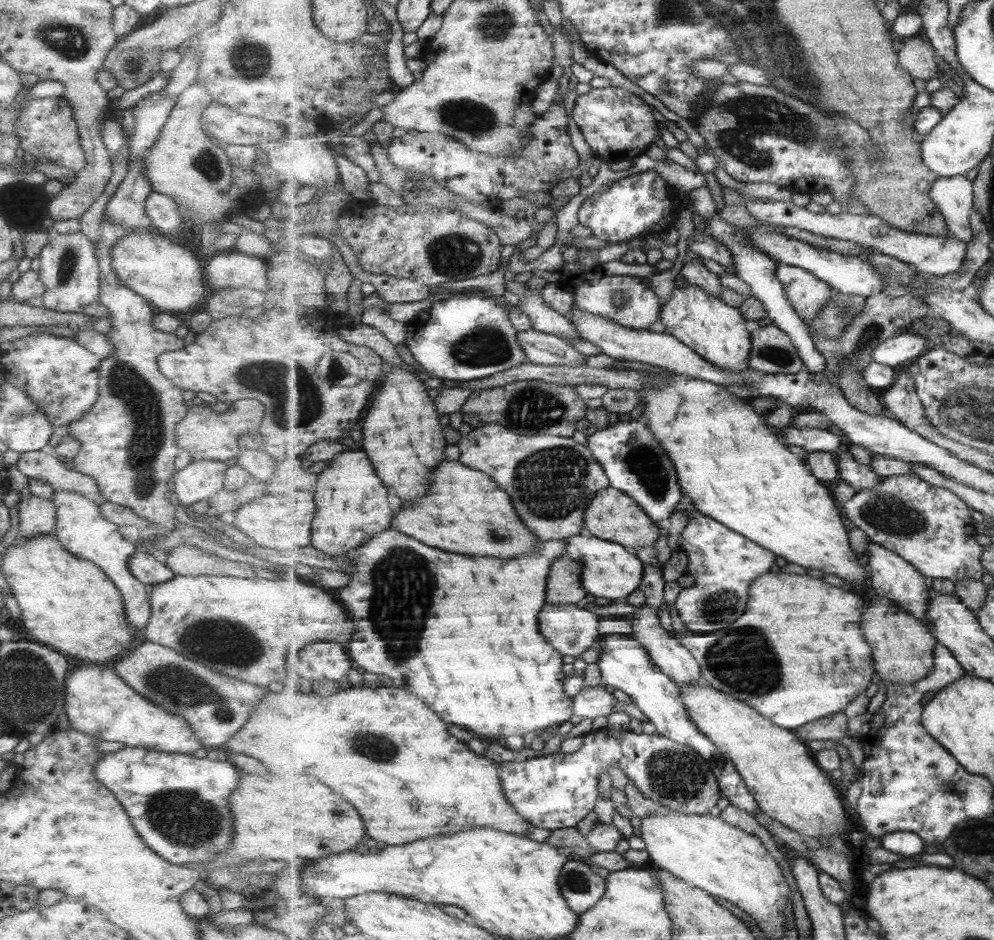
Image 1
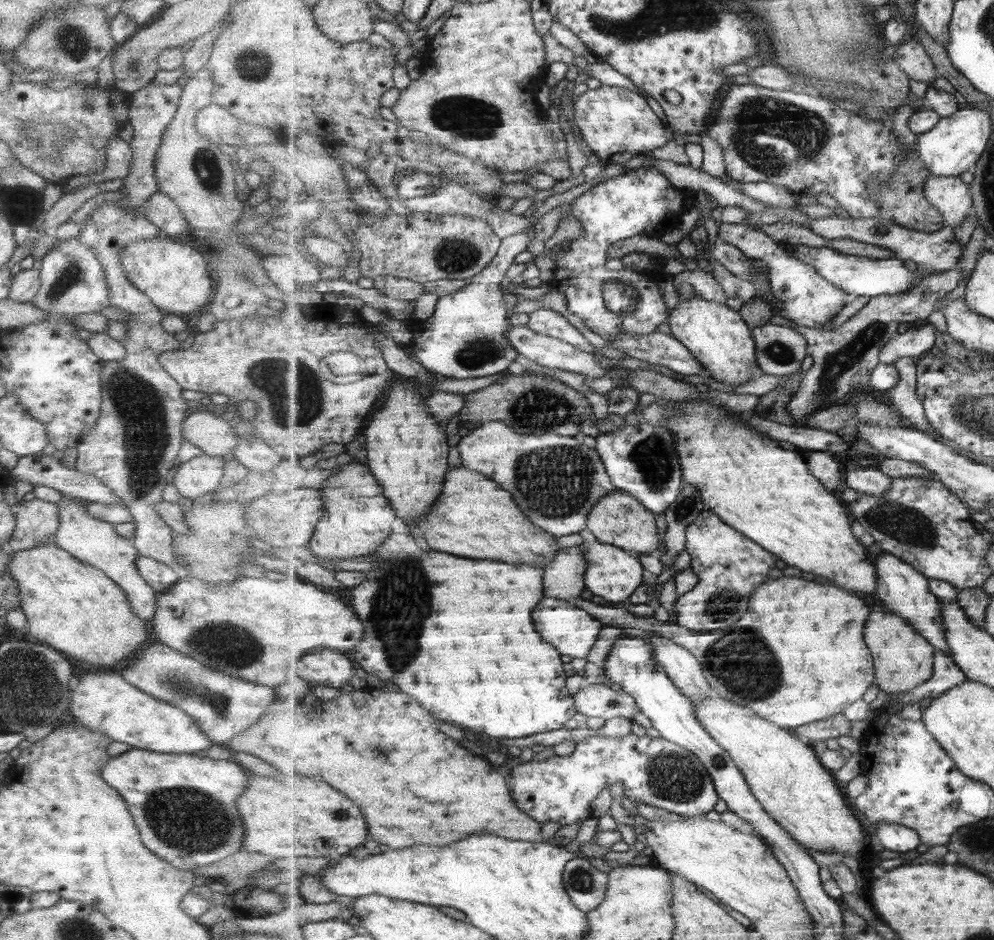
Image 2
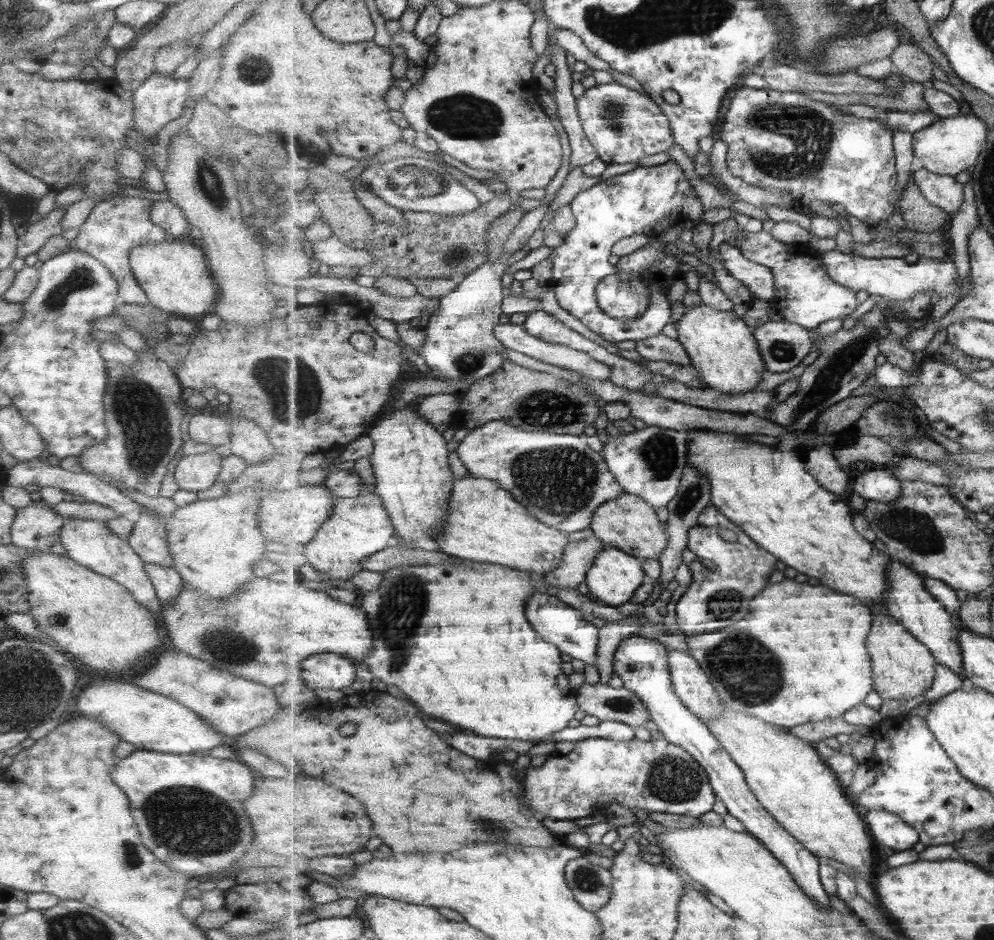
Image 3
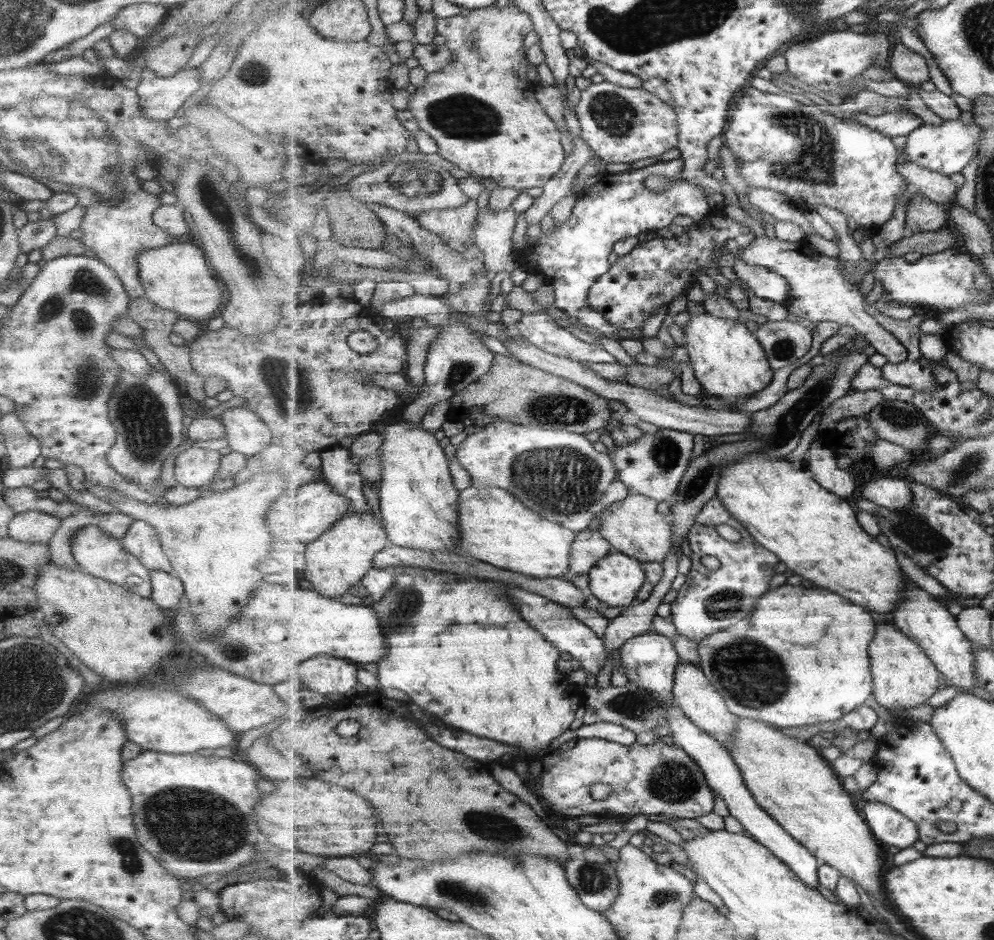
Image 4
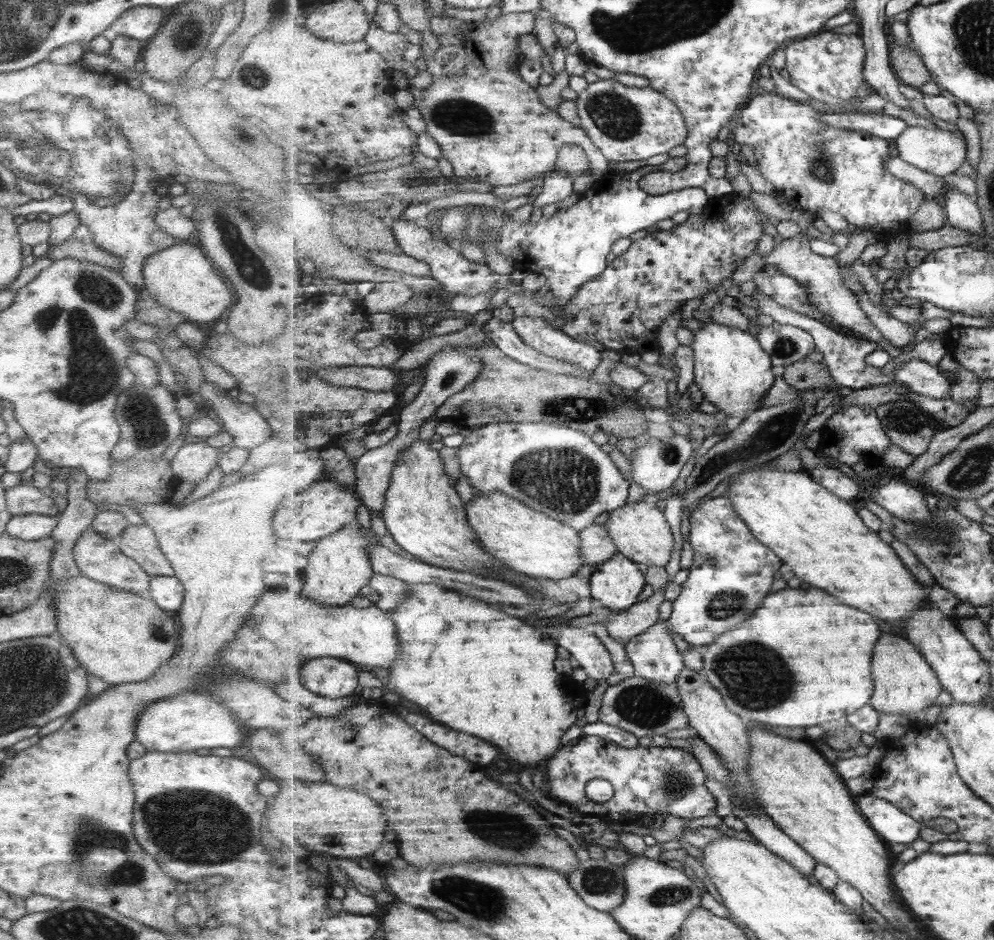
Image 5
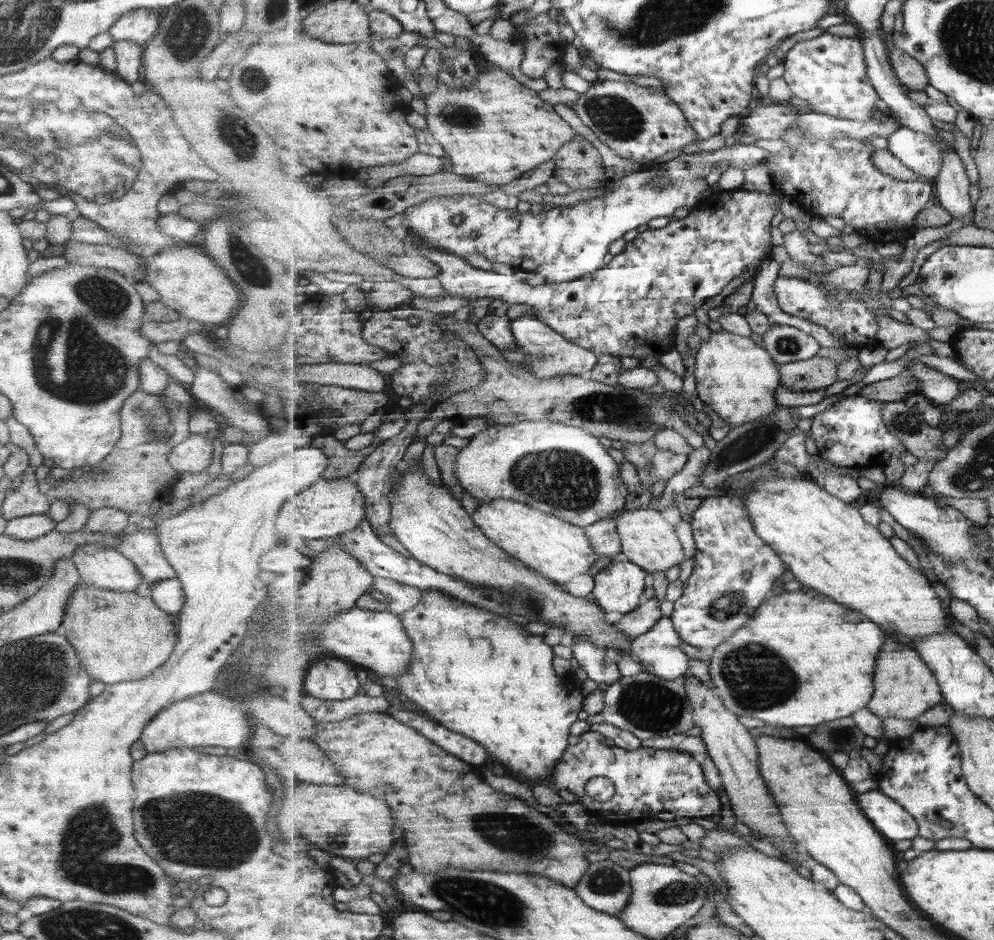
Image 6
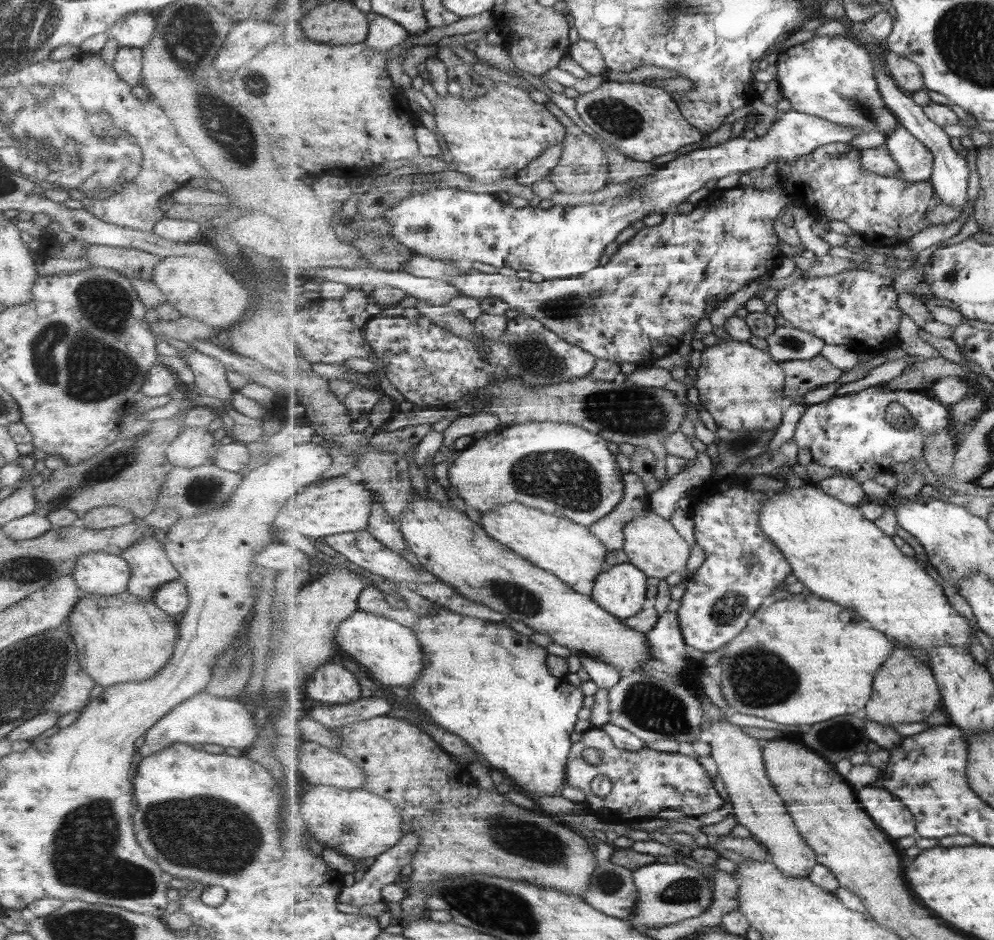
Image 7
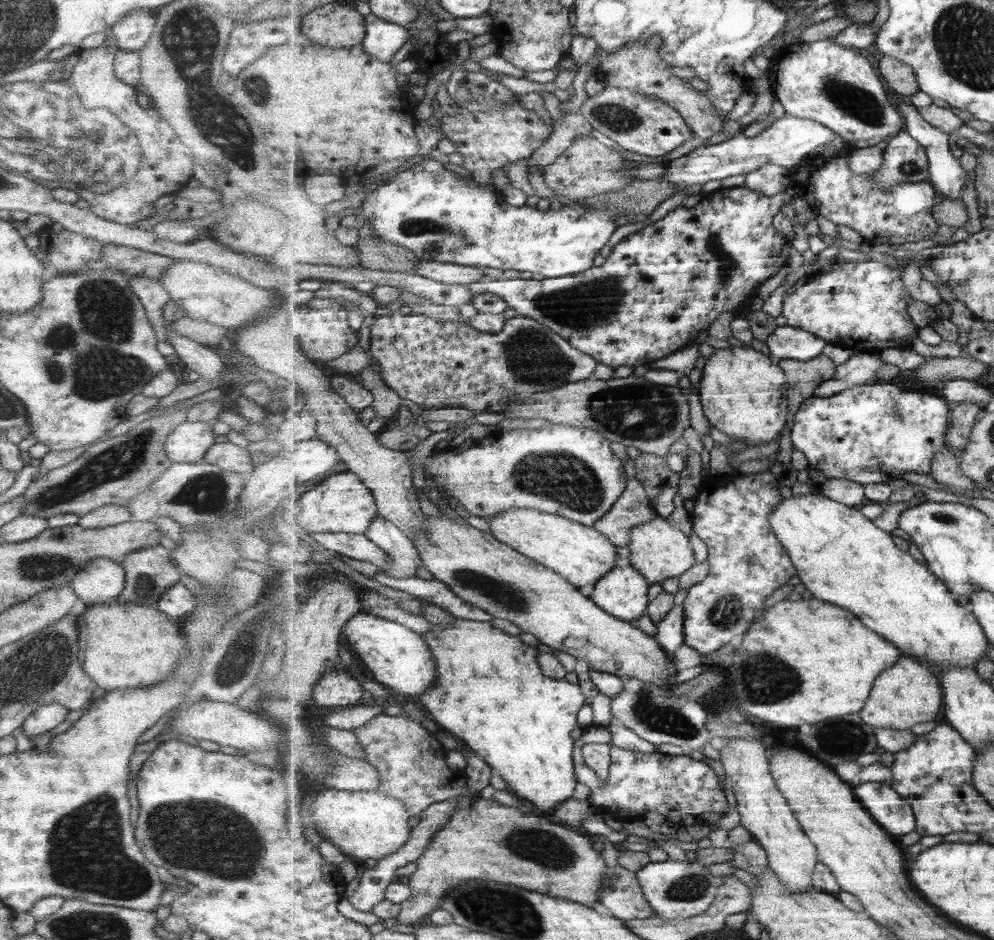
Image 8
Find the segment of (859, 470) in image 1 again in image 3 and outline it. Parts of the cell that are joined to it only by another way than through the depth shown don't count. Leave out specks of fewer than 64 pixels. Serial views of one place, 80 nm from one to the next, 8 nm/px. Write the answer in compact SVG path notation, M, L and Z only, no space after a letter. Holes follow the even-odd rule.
M885 467L859 472L852 481L852 489L866 500L893 502L902 495L902 480Z

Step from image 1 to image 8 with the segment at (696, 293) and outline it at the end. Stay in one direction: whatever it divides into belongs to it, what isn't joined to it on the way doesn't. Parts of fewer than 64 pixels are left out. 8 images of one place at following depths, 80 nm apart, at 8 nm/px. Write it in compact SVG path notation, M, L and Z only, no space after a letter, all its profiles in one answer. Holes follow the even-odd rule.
M753 347L715 349L706 360L699 382L704 416L721 433L742 438L750 446L773 442L790 426L787 384L788 376L780 364Z

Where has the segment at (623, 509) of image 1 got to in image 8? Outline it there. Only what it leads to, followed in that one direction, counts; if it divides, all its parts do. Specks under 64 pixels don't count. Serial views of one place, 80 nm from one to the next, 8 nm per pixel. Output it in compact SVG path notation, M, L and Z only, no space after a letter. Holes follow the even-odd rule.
M658 515L651 522L644 522L630 531L631 542L627 546L630 550L630 564L650 583L661 585L671 578L679 578L697 563L689 535L677 529L677 526L665 517Z

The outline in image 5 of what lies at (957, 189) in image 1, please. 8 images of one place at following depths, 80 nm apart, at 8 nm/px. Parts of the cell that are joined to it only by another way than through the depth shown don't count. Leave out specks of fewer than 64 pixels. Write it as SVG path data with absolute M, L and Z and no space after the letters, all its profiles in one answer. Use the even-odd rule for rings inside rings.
M896 153L885 162L885 165L888 166L889 172L900 177L901 180L914 184L917 188L925 191L928 200L941 200L946 191L947 184L941 176L925 172L924 170L912 166L898 157Z

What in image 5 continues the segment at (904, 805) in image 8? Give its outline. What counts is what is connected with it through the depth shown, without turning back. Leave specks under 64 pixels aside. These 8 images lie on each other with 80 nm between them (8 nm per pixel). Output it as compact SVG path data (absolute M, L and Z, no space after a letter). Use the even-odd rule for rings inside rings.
M873 793L861 794L859 804L868 821L886 842L911 844L920 838L923 824L899 805L879 798Z

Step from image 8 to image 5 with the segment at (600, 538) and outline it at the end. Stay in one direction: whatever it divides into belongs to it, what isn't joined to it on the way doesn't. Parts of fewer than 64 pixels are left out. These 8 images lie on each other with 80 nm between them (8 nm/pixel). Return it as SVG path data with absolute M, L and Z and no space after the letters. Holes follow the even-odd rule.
M476 491L474 496L473 500L466 503L467 516L482 545L491 556L501 561L502 567L511 568L517 573L534 578L557 581L569 578L581 570L584 559L580 553L582 540L580 531L576 528L547 516L544 512L531 508L524 501L517 500L501 491L493 491L489 494Z

